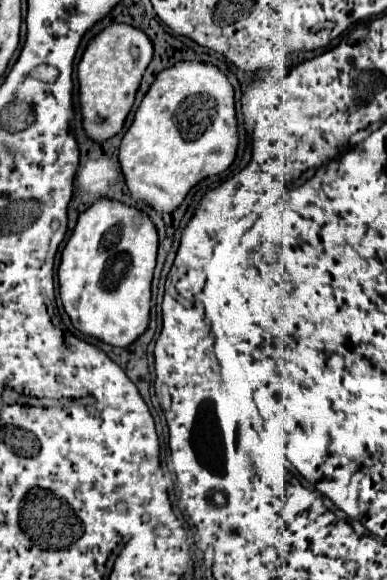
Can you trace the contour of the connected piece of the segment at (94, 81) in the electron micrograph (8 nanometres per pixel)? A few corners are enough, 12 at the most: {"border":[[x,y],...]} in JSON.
{"border":[[111,22],[77,66],[83,128],[123,128],[153,60],[141,28]]}

